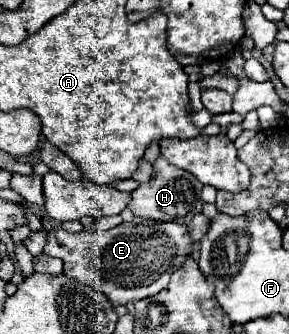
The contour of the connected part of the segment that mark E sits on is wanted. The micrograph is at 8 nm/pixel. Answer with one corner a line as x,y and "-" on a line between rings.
135,217
109,231
67,233
53,229
47,233
45,253
65,263
65,275
95,287
113,305
125,305
159,293
169,283
171,273
183,265
185,255
193,251
191,247
193,241
185,225

